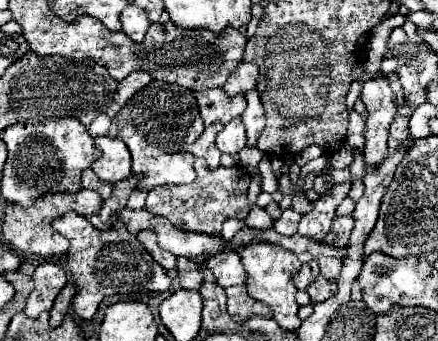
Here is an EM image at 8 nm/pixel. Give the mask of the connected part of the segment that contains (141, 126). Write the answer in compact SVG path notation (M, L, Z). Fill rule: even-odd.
M152 81L140 89L124 109L112 119L108 135L120 137L132 153L132 171L142 173L140 189L154 189L156 185L182 185L196 179L194 155L186 153L186 145L194 143L204 131L204 123L192 91L176 83Z

